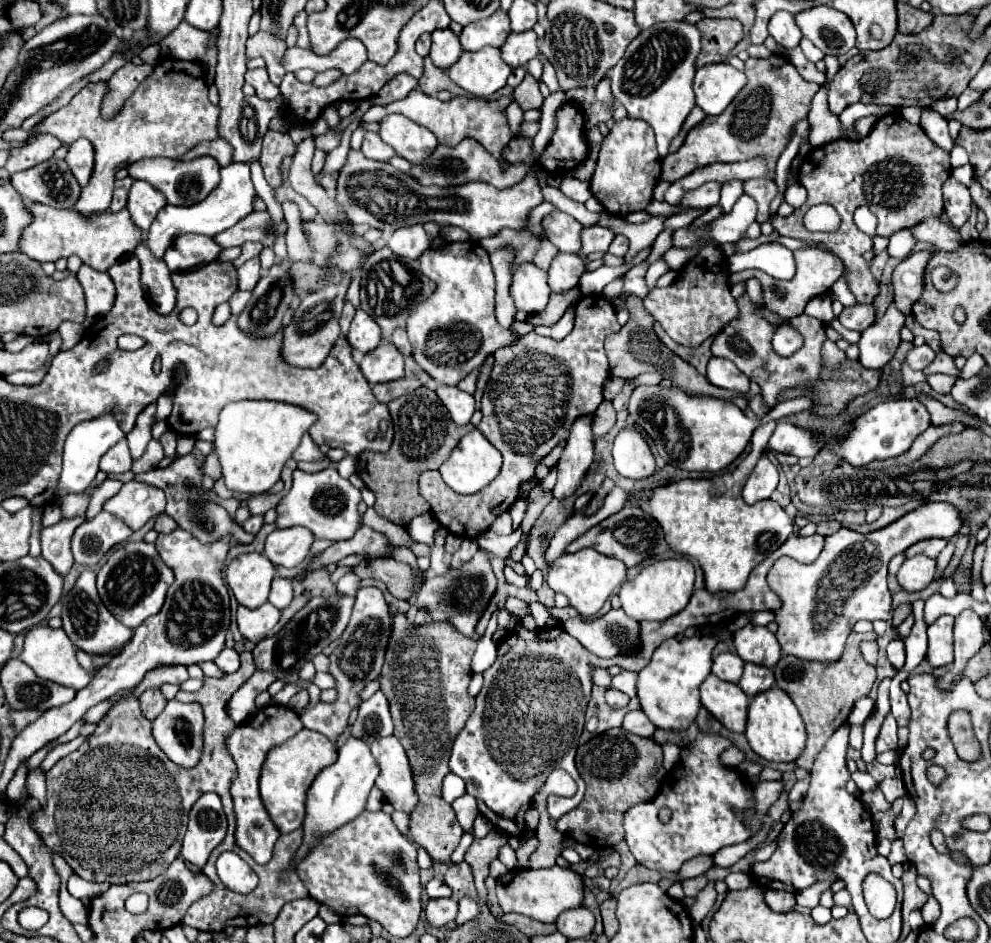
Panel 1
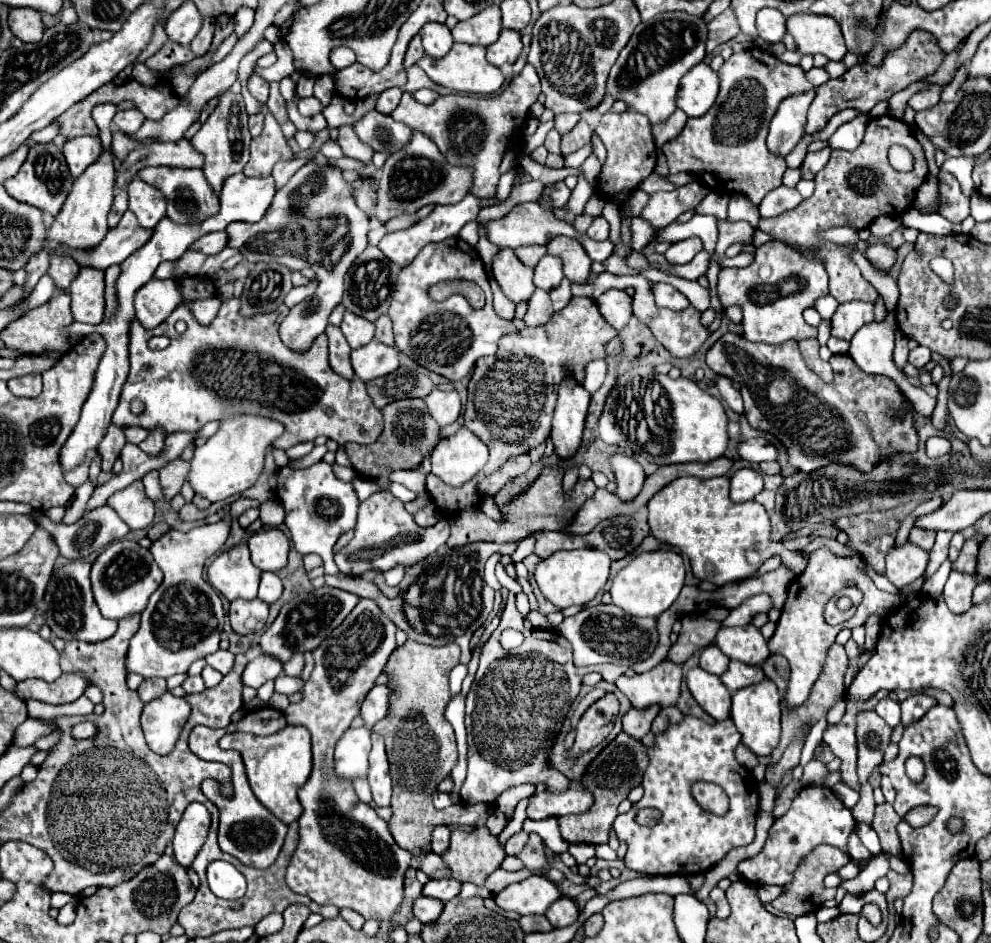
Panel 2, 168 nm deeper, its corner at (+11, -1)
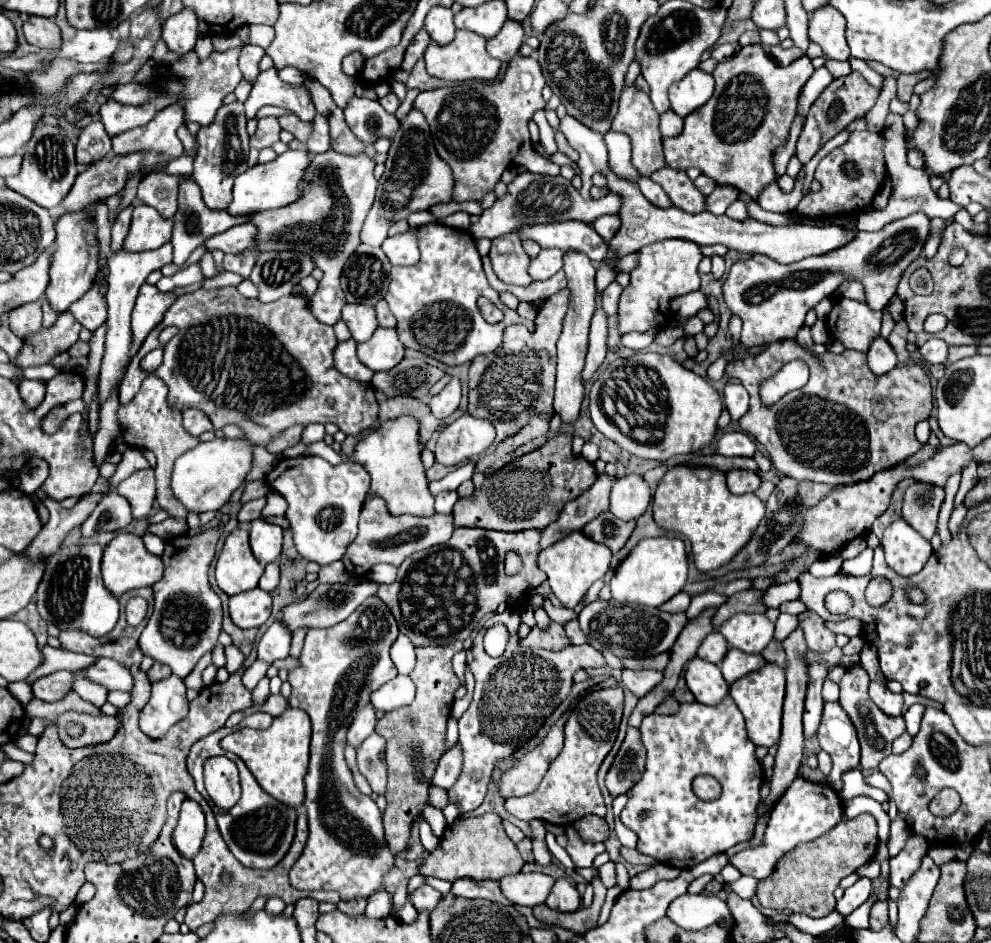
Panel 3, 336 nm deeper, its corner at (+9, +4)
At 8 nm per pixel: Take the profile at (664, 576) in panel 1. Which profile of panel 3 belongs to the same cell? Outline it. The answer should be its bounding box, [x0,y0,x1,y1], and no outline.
[610,536,688,606]

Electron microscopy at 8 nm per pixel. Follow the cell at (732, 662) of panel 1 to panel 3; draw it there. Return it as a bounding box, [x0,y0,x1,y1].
[698,632,728,664]

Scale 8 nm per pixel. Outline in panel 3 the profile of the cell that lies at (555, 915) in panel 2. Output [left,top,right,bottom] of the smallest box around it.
[546,878,580,912]

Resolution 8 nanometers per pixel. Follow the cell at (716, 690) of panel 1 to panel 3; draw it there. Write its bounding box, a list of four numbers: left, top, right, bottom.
[684,656,728,706]

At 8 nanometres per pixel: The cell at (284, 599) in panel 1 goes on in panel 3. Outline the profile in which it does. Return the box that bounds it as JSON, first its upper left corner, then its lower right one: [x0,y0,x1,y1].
[260,562,280,592]

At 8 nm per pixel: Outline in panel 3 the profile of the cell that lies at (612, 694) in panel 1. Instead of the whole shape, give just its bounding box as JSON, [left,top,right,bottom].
[504,686,624,828]

